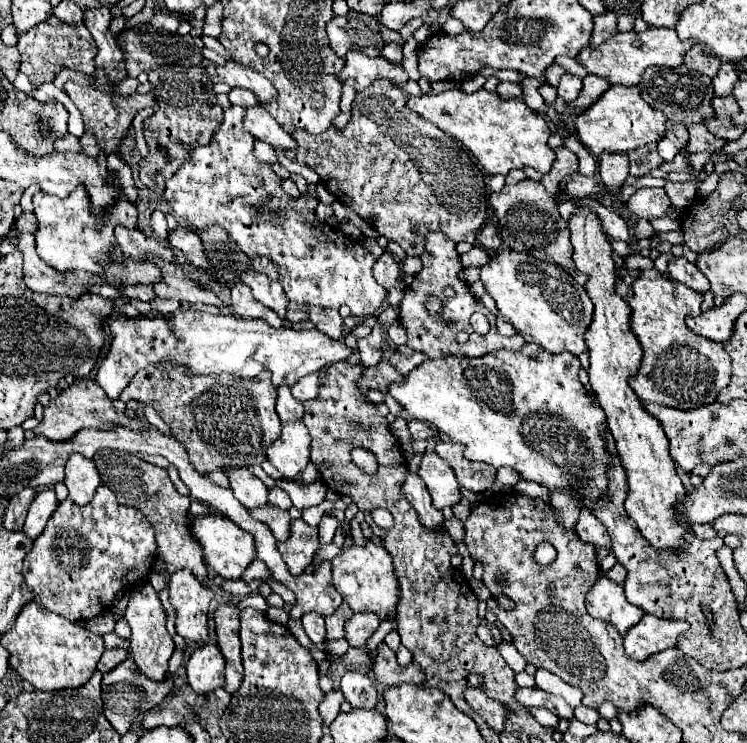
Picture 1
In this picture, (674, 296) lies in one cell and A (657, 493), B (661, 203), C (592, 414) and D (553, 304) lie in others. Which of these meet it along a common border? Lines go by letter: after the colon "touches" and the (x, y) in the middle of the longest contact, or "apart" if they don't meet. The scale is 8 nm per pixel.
A: touches (641, 349)
B: apart
C: apart
D: apart

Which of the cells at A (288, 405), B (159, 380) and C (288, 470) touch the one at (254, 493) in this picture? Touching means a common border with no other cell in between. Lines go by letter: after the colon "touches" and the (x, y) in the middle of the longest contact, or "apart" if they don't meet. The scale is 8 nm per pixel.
A: apart
B: touches (236, 465)
C: apart

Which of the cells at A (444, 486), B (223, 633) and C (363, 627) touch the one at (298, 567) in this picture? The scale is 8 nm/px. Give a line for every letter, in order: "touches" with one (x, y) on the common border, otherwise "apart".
A: apart
B: apart
C: apart

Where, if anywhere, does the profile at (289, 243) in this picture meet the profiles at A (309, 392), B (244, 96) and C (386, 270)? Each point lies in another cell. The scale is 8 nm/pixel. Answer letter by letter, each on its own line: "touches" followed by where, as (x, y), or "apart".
A: apart
B: touches (239, 105)
C: touches (375, 278)

